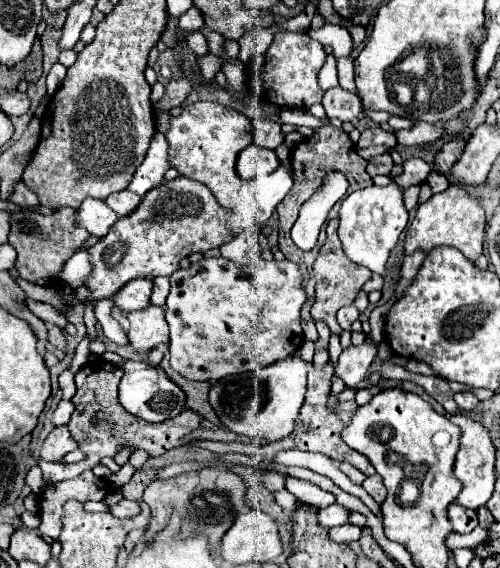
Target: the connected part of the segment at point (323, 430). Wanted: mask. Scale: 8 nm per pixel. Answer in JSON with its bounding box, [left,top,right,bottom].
[290,366,374,476]

